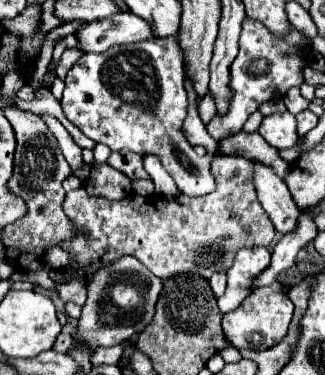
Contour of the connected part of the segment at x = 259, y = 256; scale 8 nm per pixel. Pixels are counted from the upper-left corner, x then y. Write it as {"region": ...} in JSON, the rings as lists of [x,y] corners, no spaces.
{"region":[[[266,247],[238,251],[230,271],[226,271],[226,293],[218,299],[222,313],[234,311],[256,289],[254,279],[264,271],[266,265],[270,265],[270,251]]]}

